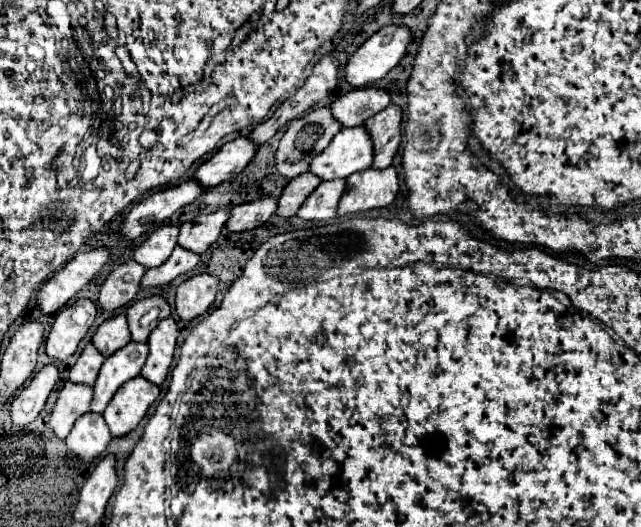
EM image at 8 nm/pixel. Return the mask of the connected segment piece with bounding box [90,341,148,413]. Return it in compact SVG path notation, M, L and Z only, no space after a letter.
M130 341L126 347L106 357L94 383L94 399L90 411L102 413L108 401L114 397L114 393L128 379L140 375L146 357L148 357L148 343L136 343L136 341Z

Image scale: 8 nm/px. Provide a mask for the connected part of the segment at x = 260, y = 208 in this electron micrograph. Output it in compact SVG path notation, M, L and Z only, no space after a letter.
M260 197L260 201L250 201L244 205L236 205L232 209L232 215L226 223L230 231L244 231L254 229L270 219L272 213L276 213L278 199L276 197Z

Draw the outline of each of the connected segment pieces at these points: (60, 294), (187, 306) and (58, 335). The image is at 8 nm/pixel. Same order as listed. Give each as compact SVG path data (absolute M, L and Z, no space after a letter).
M94 247L74 255L64 269L60 269L52 279L48 279L38 291L38 309L42 313L56 313L62 309L108 261L108 247Z
M208 273L194 275L194 277L190 277L178 285L176 313L184 321L200 317L214 303L216 293L218 293L216 277L212 277Z
M78 299L56 315L46 339L46 353L56 361L66 361L88 333L96 319L96 305L90 299Z

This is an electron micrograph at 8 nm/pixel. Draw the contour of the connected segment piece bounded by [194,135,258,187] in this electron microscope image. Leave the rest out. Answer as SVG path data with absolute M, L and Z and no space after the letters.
M240 135L234 141L226 143L208 161L204 161L194 177L206 187L214 187L244 171L248 161L252 161L252 157L256 155L256 151L258 151L256 143L250 137Z

